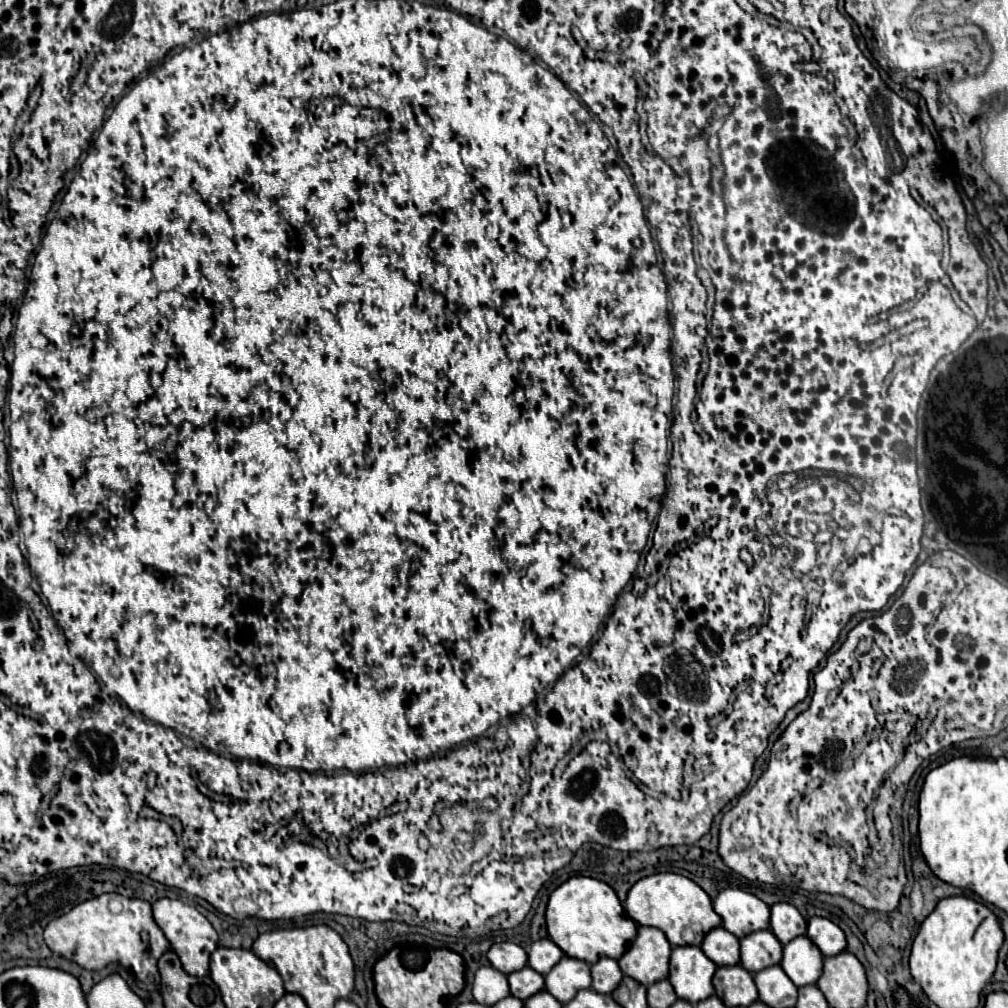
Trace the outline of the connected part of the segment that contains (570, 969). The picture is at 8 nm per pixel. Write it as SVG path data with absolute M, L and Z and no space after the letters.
M563 956L545 976L545 990L561 1004L567 1004L583 988L591 988L591 974L589 964L577 958Z

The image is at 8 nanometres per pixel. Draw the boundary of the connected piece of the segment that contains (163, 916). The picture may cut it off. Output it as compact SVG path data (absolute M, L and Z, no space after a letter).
M161 898L153 904L153 918L157 926L163 930L165 938L169 940L171 950L179 954L179 960L183 962L183 970L187 970L187 974L205 976L209 972L209 956L217 948L217 932L209 924L209 920L203 914L199 914L193 906L169 898Z

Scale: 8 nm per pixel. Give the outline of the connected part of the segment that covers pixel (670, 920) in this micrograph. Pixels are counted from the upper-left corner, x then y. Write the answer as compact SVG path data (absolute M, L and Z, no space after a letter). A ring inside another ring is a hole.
M673 872L653 874L633 884L625 900L625 910L637 924L663 930L671 946L701 946L705 934L721 924L719 914L713 910L711 898L693 880Z

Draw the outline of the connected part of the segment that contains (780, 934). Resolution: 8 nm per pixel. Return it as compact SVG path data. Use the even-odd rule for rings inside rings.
M779 902L771 906L771 932L779 938L781 944L805 934L807 922L799 914L799 910L787 902Z

